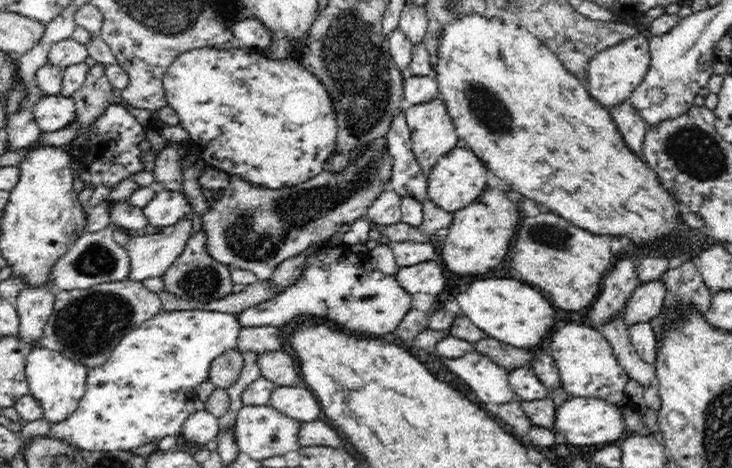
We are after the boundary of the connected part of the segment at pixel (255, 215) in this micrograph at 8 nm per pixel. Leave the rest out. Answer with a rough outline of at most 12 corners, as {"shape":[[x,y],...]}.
{"shape":[[387,139],[342,172],[279,190],[230,176],[181,192],[214,261],[268,281],[366,218],[388,189]]}

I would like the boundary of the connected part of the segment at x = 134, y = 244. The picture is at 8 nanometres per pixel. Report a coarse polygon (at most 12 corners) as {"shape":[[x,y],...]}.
{"shape":[[193,214],[130,237],[131,281],[160,278],[192,236]]}

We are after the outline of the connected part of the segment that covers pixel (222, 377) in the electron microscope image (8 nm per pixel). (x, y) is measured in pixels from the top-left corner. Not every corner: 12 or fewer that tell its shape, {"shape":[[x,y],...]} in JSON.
{"shape":[[238,348],[212,362],[209,380],[217,388],[236,384],[244,366]]}

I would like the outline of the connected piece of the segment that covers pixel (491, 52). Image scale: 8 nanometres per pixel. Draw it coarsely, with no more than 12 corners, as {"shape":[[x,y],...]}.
{"shape":[[448,21],[458,137],[543,210],[637,246],[681,204],[530,31]]}

